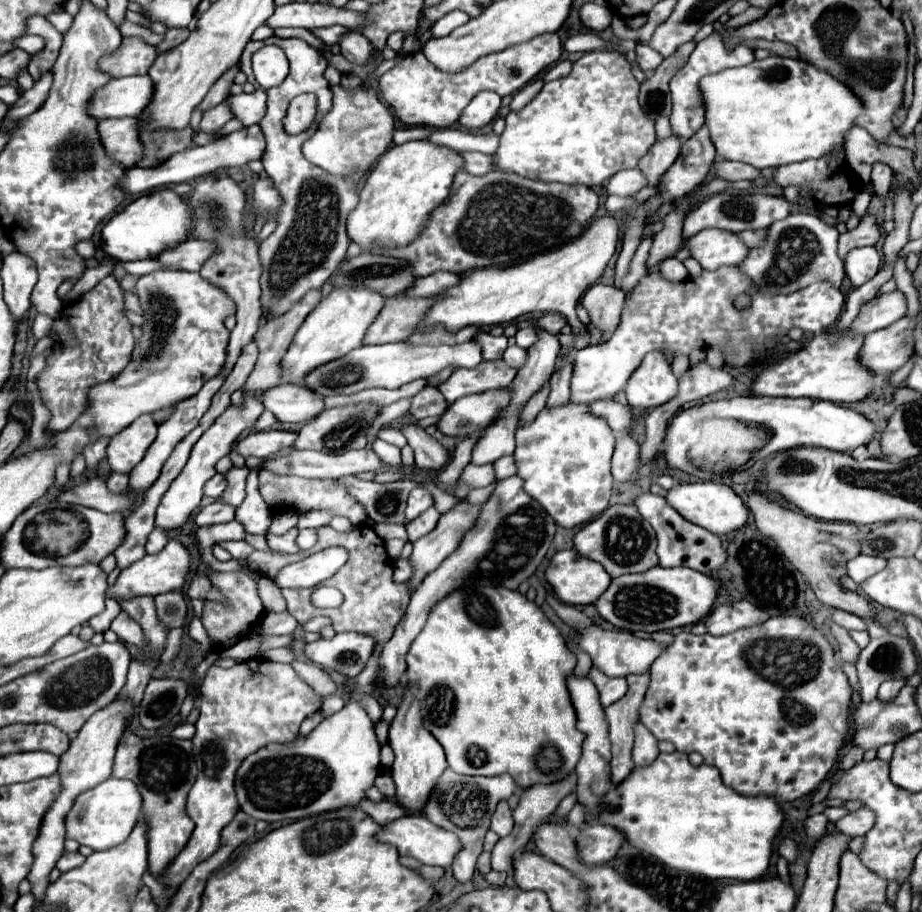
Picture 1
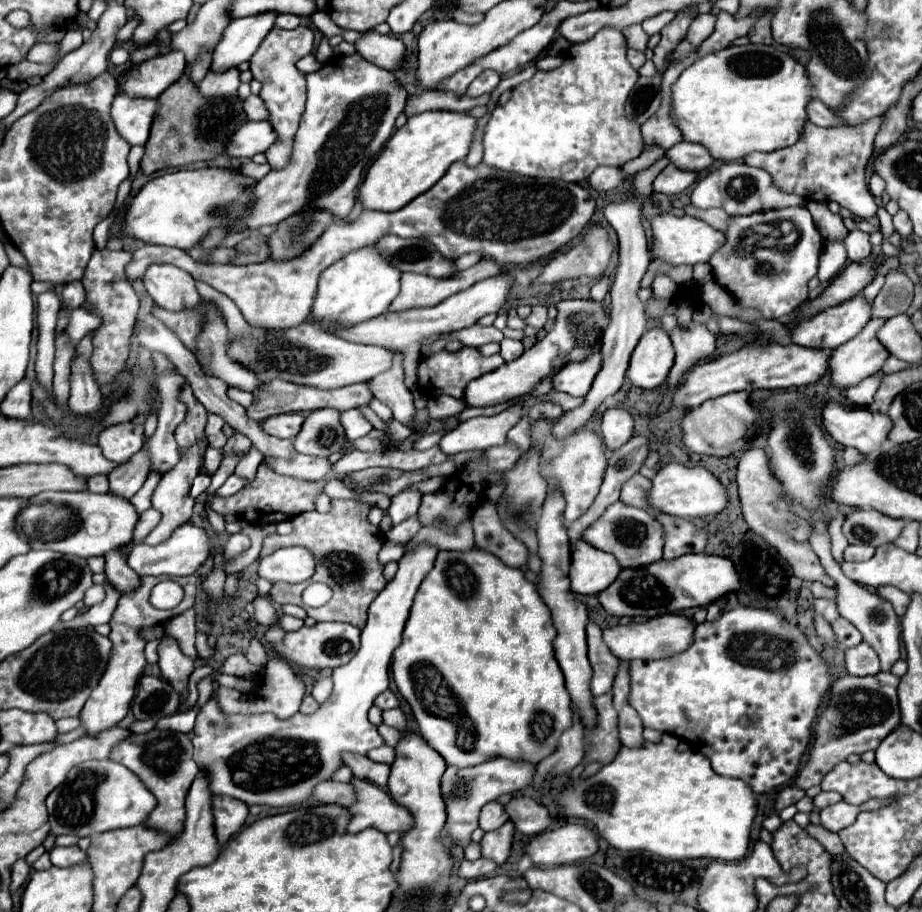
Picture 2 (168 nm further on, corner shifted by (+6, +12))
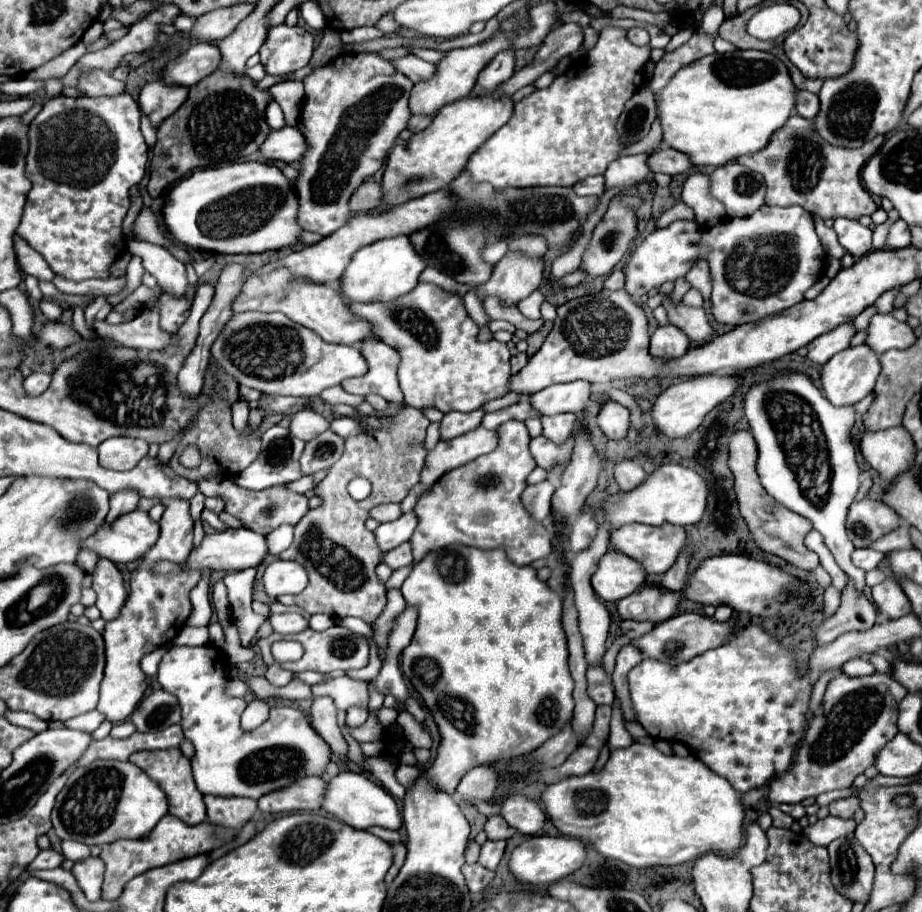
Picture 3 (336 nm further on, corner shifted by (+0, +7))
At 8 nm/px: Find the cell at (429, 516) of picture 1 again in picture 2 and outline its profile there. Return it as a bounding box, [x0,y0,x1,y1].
[386,516,422,542]

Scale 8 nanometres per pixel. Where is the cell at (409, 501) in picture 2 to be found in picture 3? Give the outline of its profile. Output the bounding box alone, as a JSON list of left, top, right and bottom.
[374,513,418,553]

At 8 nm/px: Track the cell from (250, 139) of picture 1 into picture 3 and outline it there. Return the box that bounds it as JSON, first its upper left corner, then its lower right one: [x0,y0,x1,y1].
[260,127,306,163]

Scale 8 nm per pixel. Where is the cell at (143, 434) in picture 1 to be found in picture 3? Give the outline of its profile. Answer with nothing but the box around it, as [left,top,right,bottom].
[98,437,148,471]

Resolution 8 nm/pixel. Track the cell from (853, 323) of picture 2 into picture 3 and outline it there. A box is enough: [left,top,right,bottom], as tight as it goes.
[806,323,856,365]

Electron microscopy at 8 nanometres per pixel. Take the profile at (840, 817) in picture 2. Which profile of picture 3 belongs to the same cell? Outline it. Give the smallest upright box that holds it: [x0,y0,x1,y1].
[802,817,856,847]

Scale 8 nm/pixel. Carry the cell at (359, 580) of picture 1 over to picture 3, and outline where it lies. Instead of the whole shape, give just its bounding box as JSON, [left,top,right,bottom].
[278,403,430,623]

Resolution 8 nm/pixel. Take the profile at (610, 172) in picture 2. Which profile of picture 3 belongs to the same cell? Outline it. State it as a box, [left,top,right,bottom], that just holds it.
[572,175,604,195]

